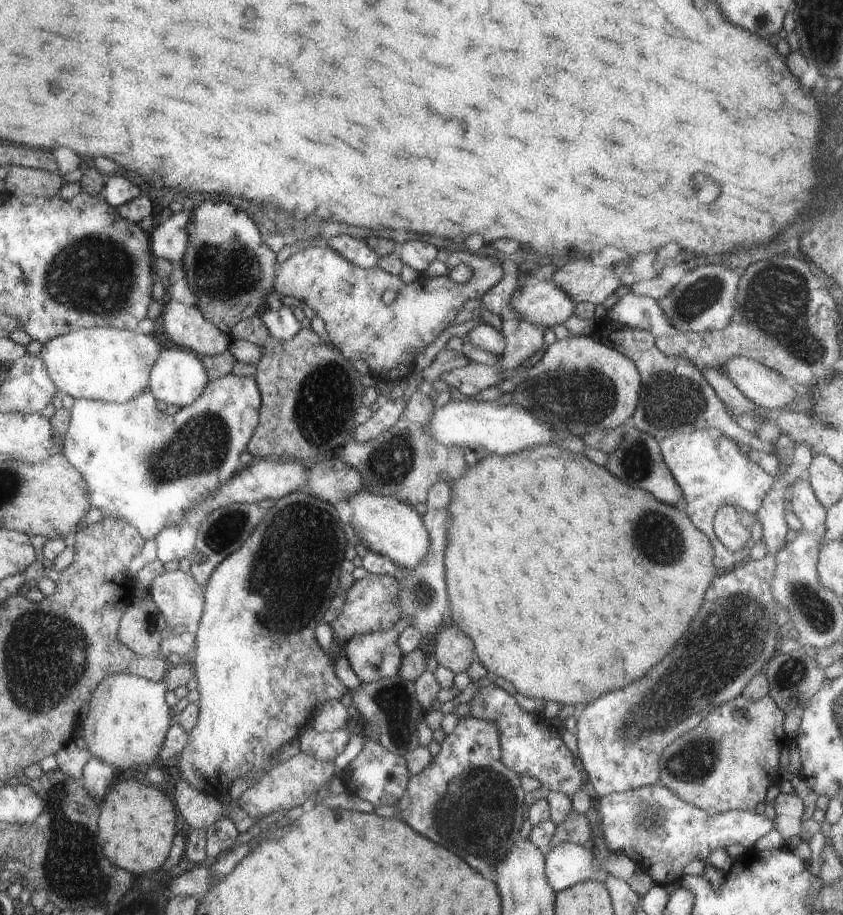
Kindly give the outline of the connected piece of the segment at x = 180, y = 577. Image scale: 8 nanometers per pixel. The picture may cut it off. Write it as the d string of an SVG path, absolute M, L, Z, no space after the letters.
M163 571L149 583L147 594L167 627L174 631L196 632L203 606L203 586L199 586L189 572Z

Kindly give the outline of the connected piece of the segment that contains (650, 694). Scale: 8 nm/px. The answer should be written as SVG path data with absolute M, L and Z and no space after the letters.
M795 444L791 466L783 474L772 476L774 479L771 486L765 493L760 507L754 512L756 520L762 524L760 540L766 542L767 554L760 560L746 558L732 569L718 572L705 590L705 598L697 616L689 622L685 636L677 640L673 652L669 652L665 660L655 664L641 680L635 680L633 684L627 684L625 688L617 692L607 692L605 696L599 696L595 702L587 704L577 716L576 724L571 732L577 738L577 758L581 760L583 770L595 791L594 799L656 783L659 756L667 744L683 732L697 726L713 708L740 696L747 682L771 658L777 644L775 642L777 626L773 618L778 614L778 608L770 593L770 580L775 570L775 551L784 544L785 532L788 529L783 519L785 513L783 502L787 499L784 492L795 478L806 470L811 458L813 454L809 452L809 446Z

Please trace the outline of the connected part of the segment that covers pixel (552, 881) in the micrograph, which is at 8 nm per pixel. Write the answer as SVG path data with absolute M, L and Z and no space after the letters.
M563 842L544 855L544 876L545 882L557 893L585 880L601 882L607 873L593 868L589 844L577 846Z

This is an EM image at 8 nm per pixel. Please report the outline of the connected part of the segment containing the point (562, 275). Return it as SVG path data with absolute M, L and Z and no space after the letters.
M569 260L549 277L555 286L575 304L597 305L619 287L619 277L611 268L595 266L589 260Z

